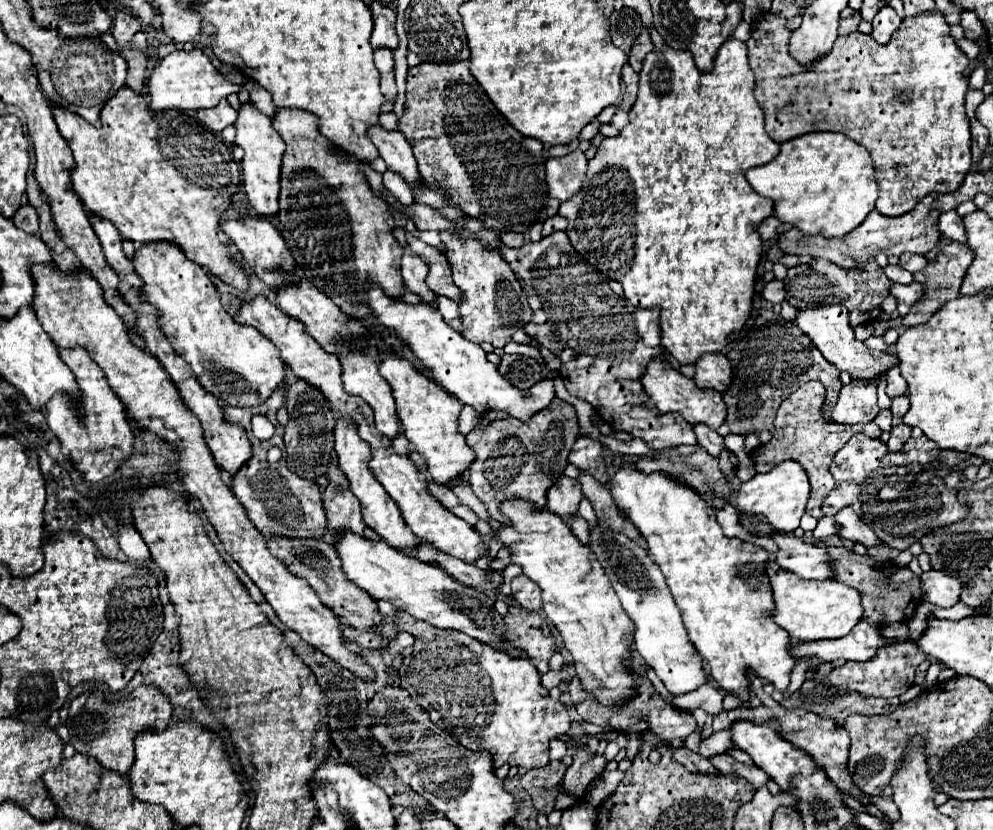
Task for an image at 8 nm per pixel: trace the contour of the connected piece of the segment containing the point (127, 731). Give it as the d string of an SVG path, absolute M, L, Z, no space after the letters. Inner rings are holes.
M140 686L128 698L106 702L100 692L94 696L80 694L70 704L70 714L66 720L66 728L70 732L70 744L76 752L96 758L104 768L114 770L120 776L126 776L134 764L134 738L140 732L162 732L168 728L172 716L172 706L168 698L154 686ZM90 708L94 708L94 716L90 716ZM78 720L86 720L82 728L74 728Z

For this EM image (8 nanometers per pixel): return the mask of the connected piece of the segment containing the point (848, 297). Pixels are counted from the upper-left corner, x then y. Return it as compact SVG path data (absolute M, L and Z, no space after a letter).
M816 258L810 264L800 264L794 268L788 268L788 274L784 278L784 290L786 290L786 302L796 306L798 310L806 308L818 308L824 304L842 304L850 312L850 326L856 328L858 324L868 324L880 318L882 314L882 300L890 294L892 280L884 274L884 270L878 266L876 260L870 260L870 264L862 268L840 268L830 260Z

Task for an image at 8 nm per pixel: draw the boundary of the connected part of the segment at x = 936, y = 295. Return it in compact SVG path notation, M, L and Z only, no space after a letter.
M946 242L940 248L938 256L922 272L914 274L914 280L924 286L924 296L910 308L908 316L902 318L902 324L904 326L918 326L918 324L926 322L934 314L934 310L938 310L942 304L946 304L946 300L958 298L960 284L964 280L964 274L968 270L968 264L972 262L972 258L974 258L974 252L966 244L962 244L962 242Z

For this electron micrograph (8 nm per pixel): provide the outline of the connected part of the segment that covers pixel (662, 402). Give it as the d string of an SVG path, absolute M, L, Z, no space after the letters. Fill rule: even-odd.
M660 356L652 358L644 376L642 376L644 390L648 394L648 404L652 408L658 408L660 412L678 412L688 424L704 422L710 428L718 428L726 420L726 404L722 404L722 394L710 388L698 388L692 378L686 378L678 370L674 370L668 362L664 362Z

